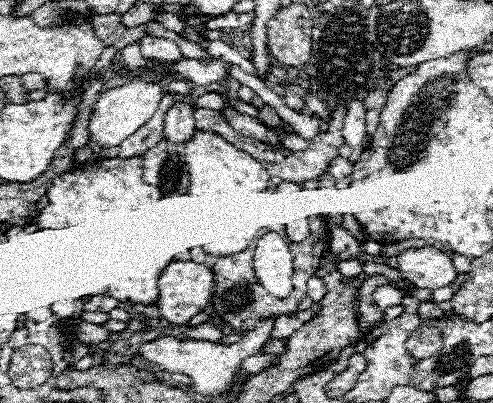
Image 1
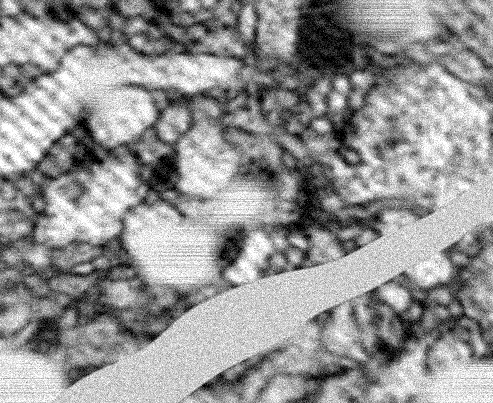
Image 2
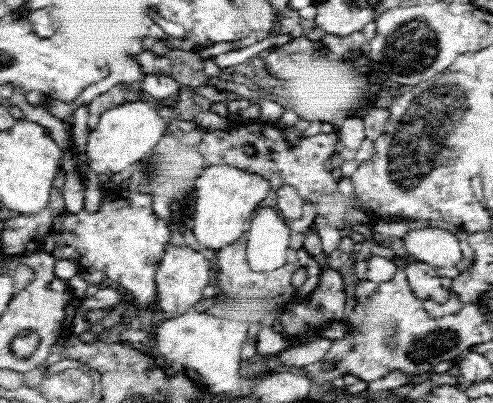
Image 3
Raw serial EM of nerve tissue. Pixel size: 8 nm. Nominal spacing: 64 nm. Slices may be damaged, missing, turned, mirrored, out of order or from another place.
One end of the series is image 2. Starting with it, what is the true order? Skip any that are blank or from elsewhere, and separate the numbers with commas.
2, 1, 3

